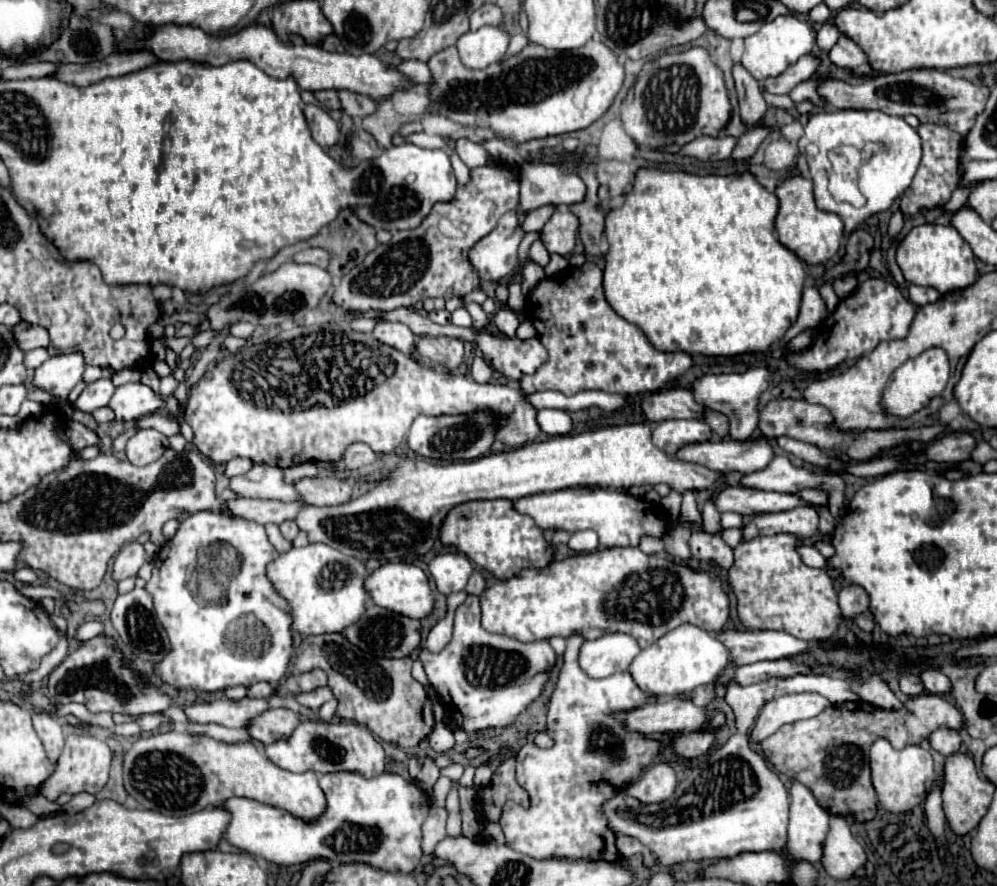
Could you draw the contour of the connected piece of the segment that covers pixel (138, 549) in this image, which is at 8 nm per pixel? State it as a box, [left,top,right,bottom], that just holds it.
[113,542,145,580]

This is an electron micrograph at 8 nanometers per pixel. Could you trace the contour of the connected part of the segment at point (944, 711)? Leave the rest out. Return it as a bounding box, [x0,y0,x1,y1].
[761,694,965,822]

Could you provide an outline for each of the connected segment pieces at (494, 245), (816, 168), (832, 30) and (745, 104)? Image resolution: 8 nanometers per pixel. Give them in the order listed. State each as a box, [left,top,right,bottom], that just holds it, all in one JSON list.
[[469,210,523,282],[799,110,921,236],[817,22,841,52],[733,62,767,126]]

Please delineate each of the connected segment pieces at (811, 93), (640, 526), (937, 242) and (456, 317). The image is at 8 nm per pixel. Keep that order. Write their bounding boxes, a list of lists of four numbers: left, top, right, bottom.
[[795,78,825,104],[513,488,667,548],[895,224,977,294],[453,308,473,328]]

